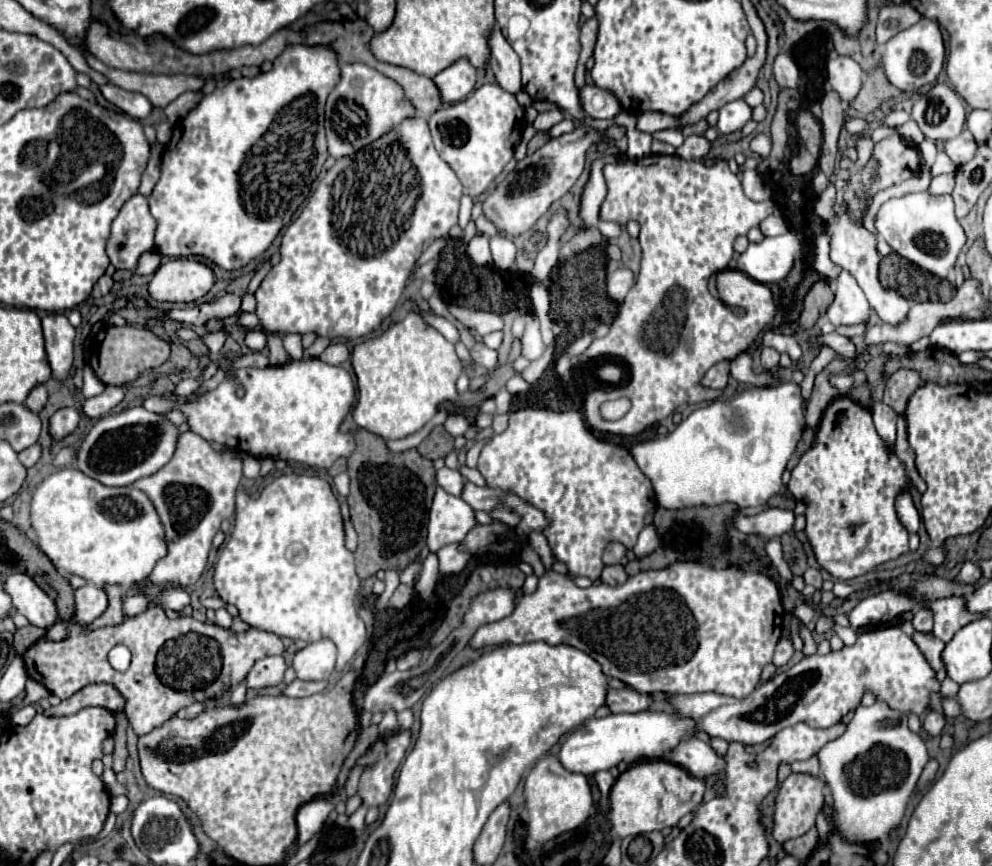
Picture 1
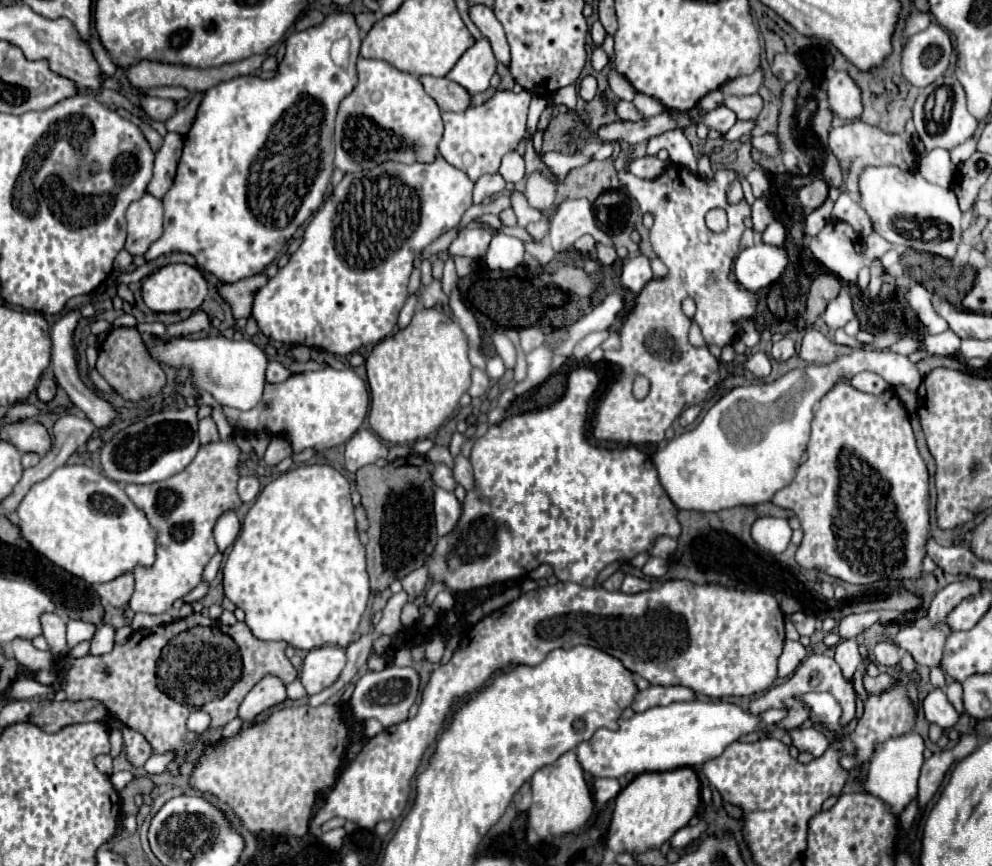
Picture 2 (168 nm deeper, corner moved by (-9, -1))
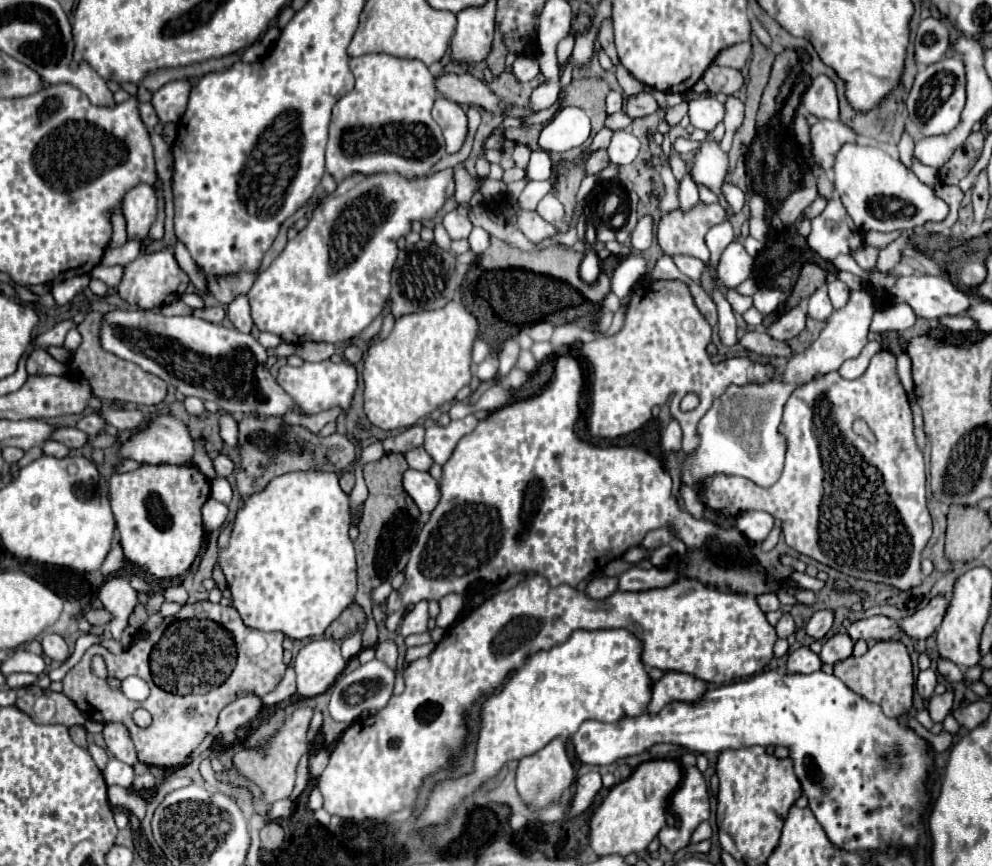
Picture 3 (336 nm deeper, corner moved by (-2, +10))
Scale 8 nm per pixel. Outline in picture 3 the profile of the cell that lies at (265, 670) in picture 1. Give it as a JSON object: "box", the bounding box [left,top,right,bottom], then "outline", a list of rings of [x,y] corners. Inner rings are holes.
{"box":[215,692,261,746],"outline":[[[243,692],[233,702],[229,702],[219,714],[215,736],[217,744],[221,746],[233,744],[237,728],[251,722],[259,714],[259,710],[261,710],[261,696],[253,692]]]}

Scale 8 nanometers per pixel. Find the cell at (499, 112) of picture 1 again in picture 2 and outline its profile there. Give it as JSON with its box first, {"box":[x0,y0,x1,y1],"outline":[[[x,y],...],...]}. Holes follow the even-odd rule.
{"box":[440,91,532,181],"outline":[[[498,91],[488,103],[480,107],[468,107],[462,113],[442,113],[444,121],[444,137],[440,141],[440,155],[464,171],[472,181],[476,181],[484,173],[496,173],[500,167],[500,159],[518,147],[524,131],[526,131],[526,115],[532,93],[528,91]]]}

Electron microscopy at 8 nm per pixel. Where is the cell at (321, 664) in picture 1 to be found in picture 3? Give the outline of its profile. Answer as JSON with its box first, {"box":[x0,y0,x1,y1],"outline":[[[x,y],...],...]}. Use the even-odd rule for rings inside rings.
{"box":[293,638,345,698],"outline":[[[317,638],[299,650],[293,660],[297,672],[297,694],[303,698],[325,692],[345,668],[341,646],[333,638]]]}

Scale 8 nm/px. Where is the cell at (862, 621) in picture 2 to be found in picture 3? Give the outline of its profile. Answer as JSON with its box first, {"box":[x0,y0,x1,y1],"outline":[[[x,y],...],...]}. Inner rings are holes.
{"box":[805,610,833,640],"outline":[[[819,610],[819,612],[813,614],[813,618],[805,626],[805,630],[811,638],[821,640],[829,632],[831,626],[833,626],[833,612],[831,610]]]}

